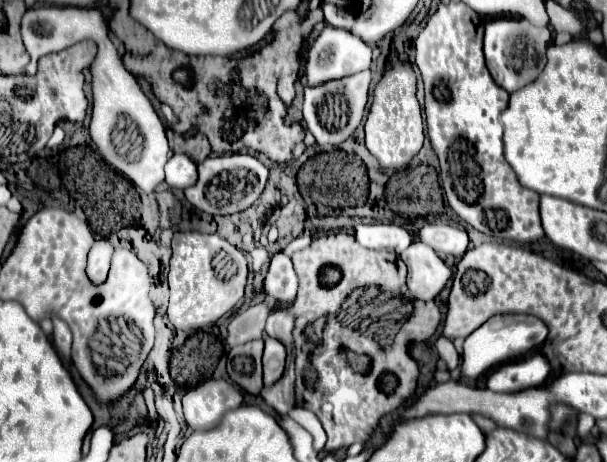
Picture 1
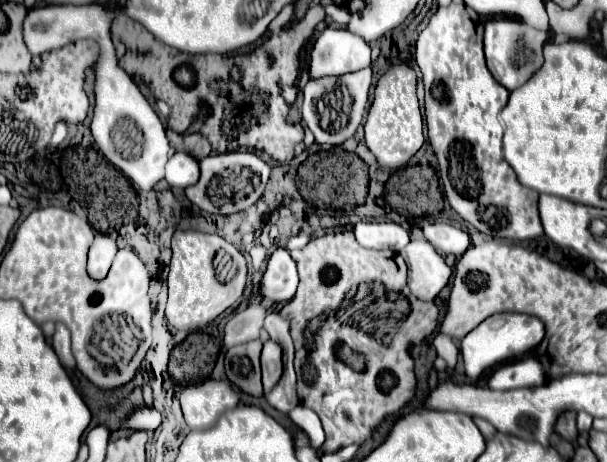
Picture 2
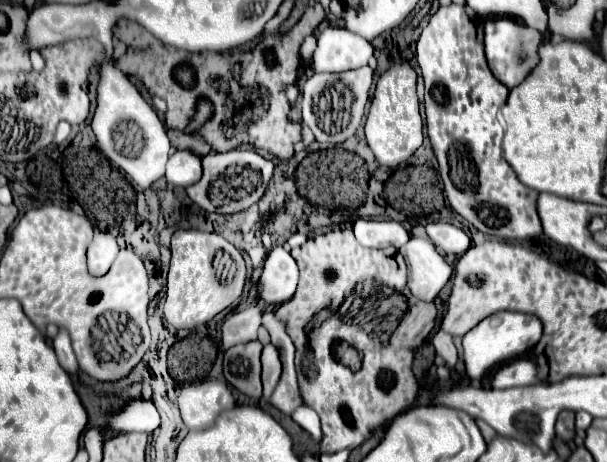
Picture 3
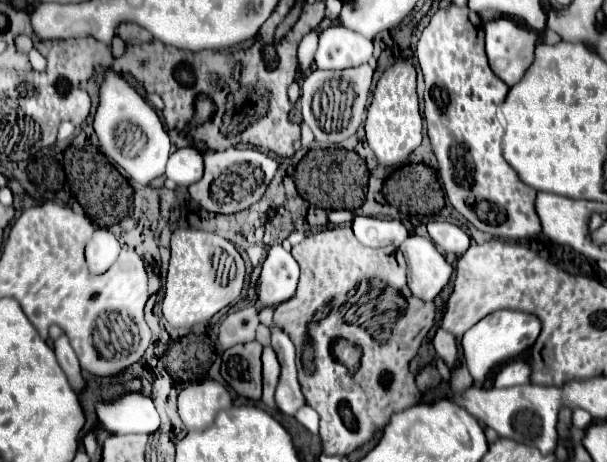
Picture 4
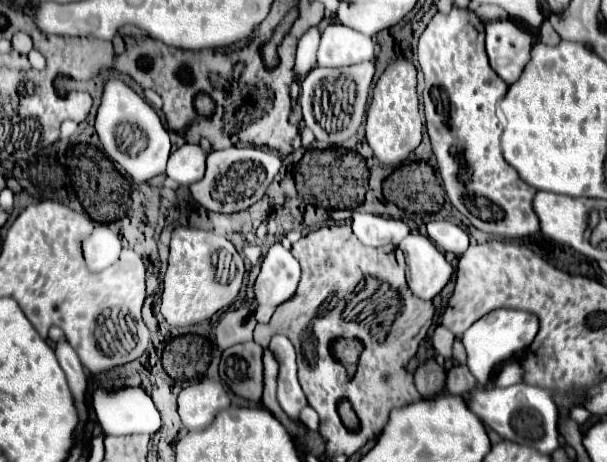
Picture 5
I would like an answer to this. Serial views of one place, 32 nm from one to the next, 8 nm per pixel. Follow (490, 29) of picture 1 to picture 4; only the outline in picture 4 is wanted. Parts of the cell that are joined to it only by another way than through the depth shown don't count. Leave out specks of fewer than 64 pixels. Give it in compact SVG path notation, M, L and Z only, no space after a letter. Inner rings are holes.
M506 18L486 22L484 32L486 32L486 54L488 54L490 68L506 86L512 88L514 84L518 84L522 80L522 76L532 66L534 50L536 50L536 44L540 42L540 34L536 30L522 28L522 26L514 24L512 20L506 20Z

